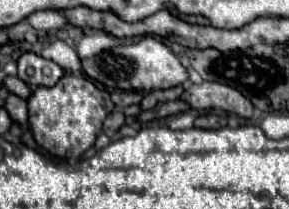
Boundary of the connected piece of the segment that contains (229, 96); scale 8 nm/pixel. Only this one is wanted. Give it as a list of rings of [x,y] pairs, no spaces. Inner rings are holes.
[[[204,82],[200,86],[192,84],[188,90],[184,88],[180,100],[188,102],[194,110],[224,110],[238,114],[242,118],[252,118],[252,104],[244,98],[236,88],[218,82]]]

